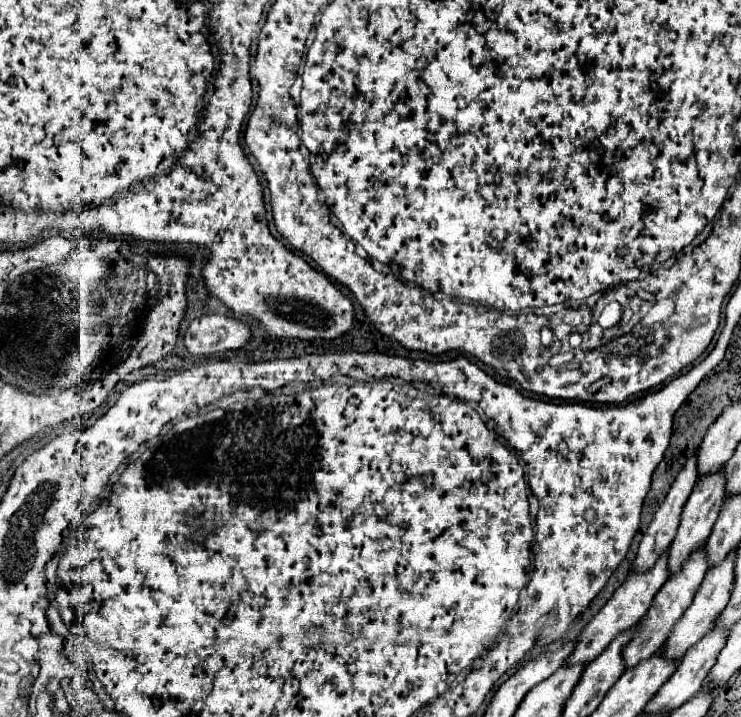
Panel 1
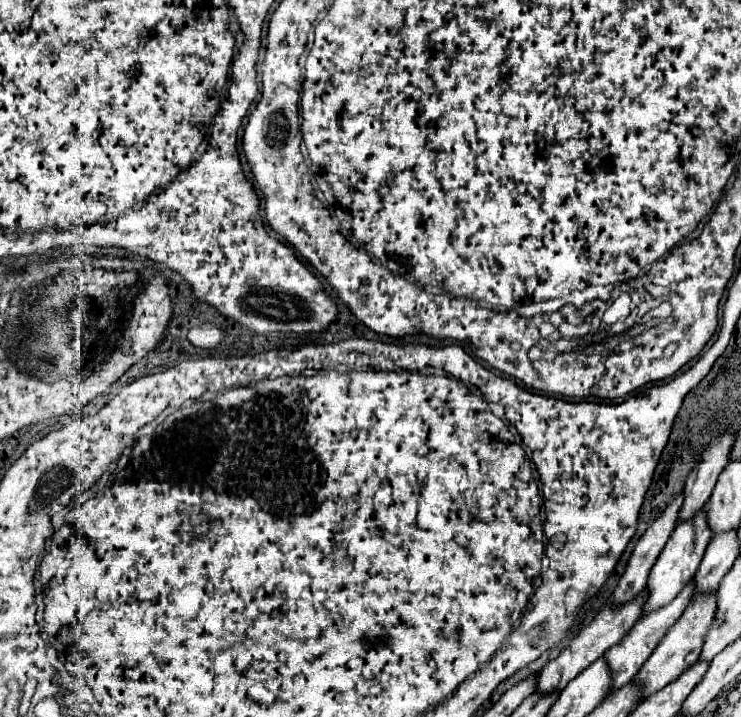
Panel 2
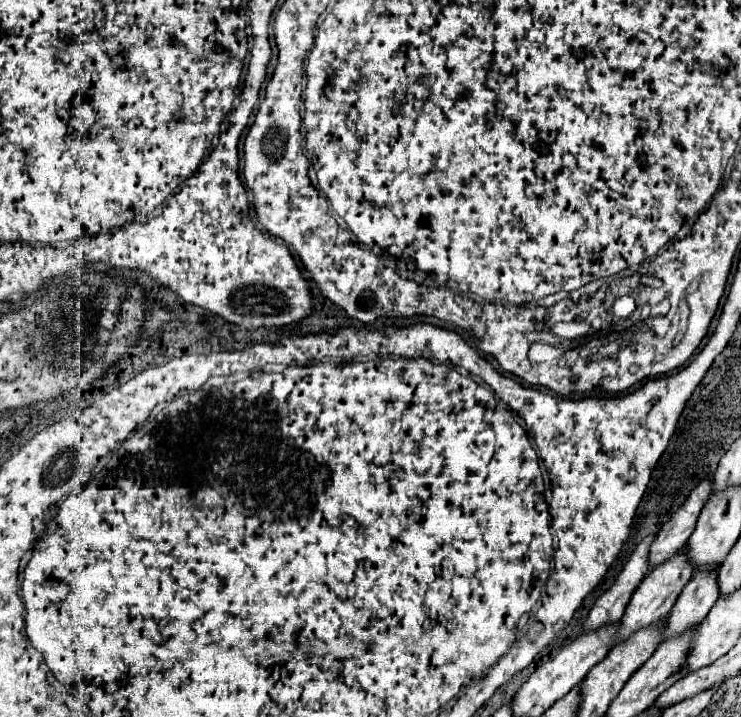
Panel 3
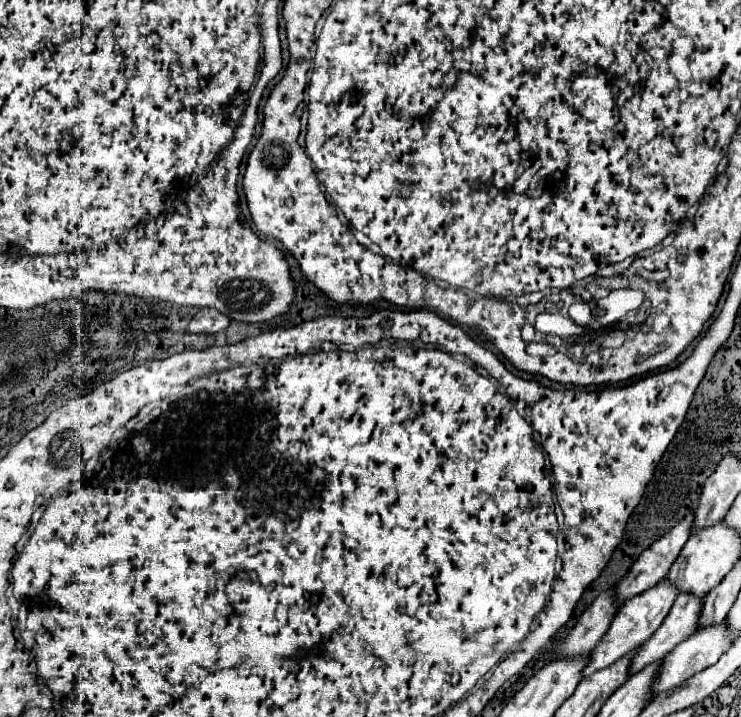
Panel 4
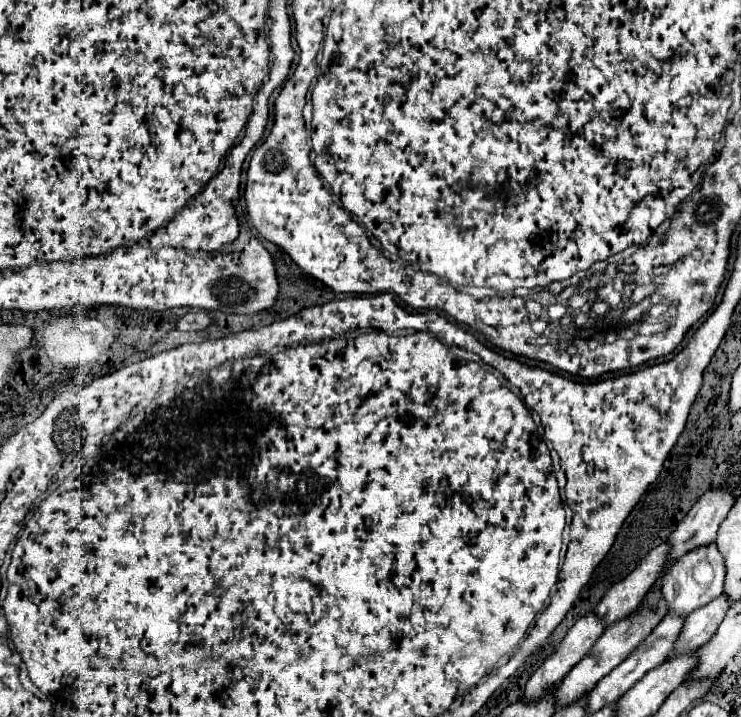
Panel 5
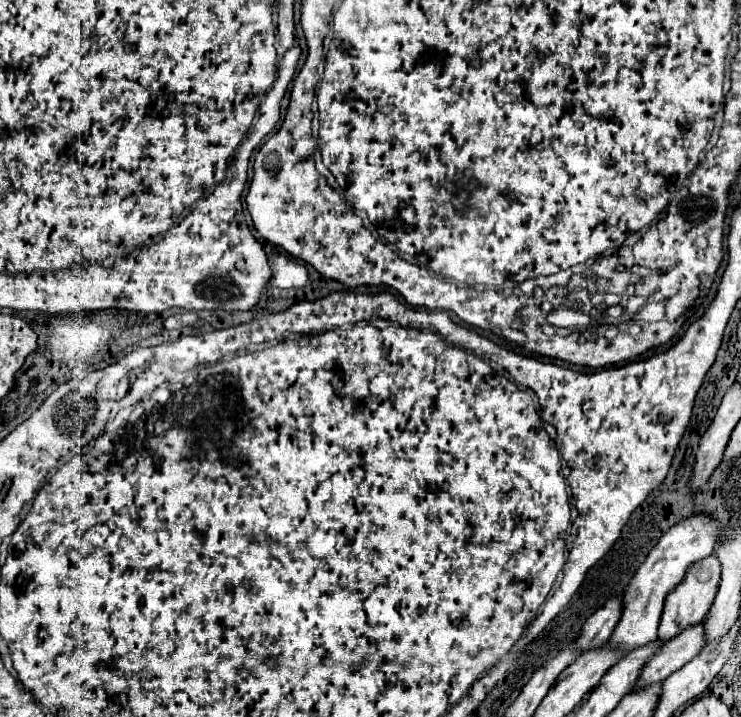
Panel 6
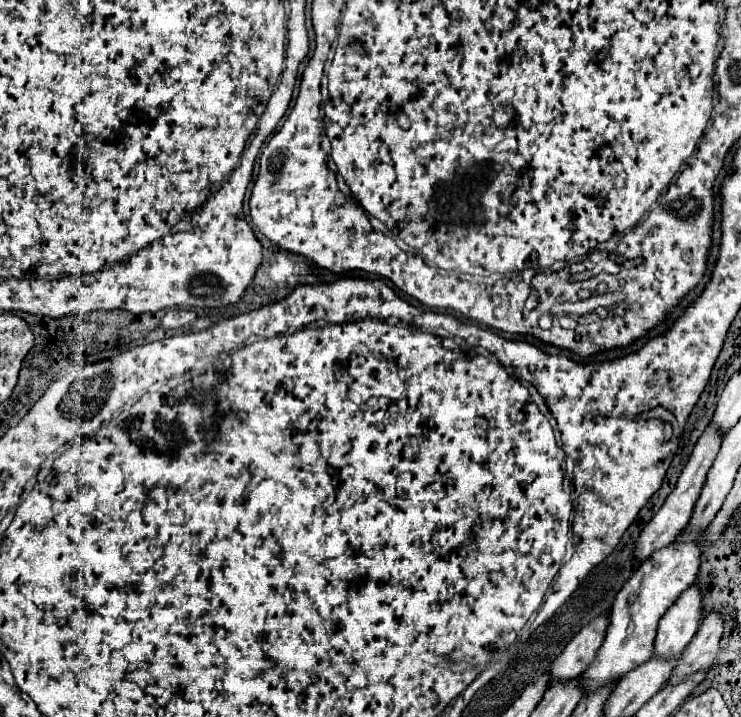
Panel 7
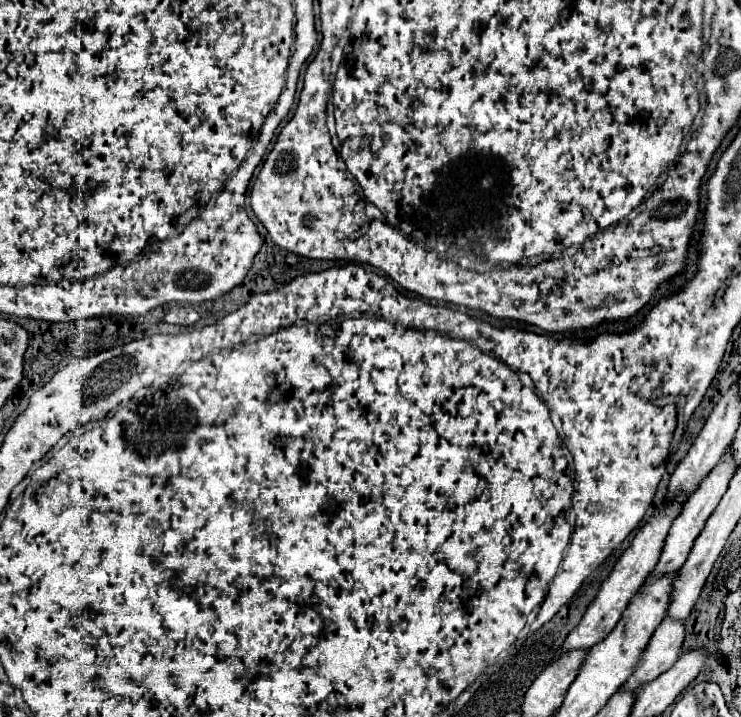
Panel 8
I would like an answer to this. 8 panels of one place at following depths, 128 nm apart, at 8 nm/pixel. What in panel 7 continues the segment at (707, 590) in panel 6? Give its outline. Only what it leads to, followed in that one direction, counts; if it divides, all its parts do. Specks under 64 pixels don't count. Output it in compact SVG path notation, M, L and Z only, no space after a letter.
M690 586L662 616L654 642L654 656L656 658L680 656L698 630L698 624L702 620L700 612L702 612L700 592L696 586Z

